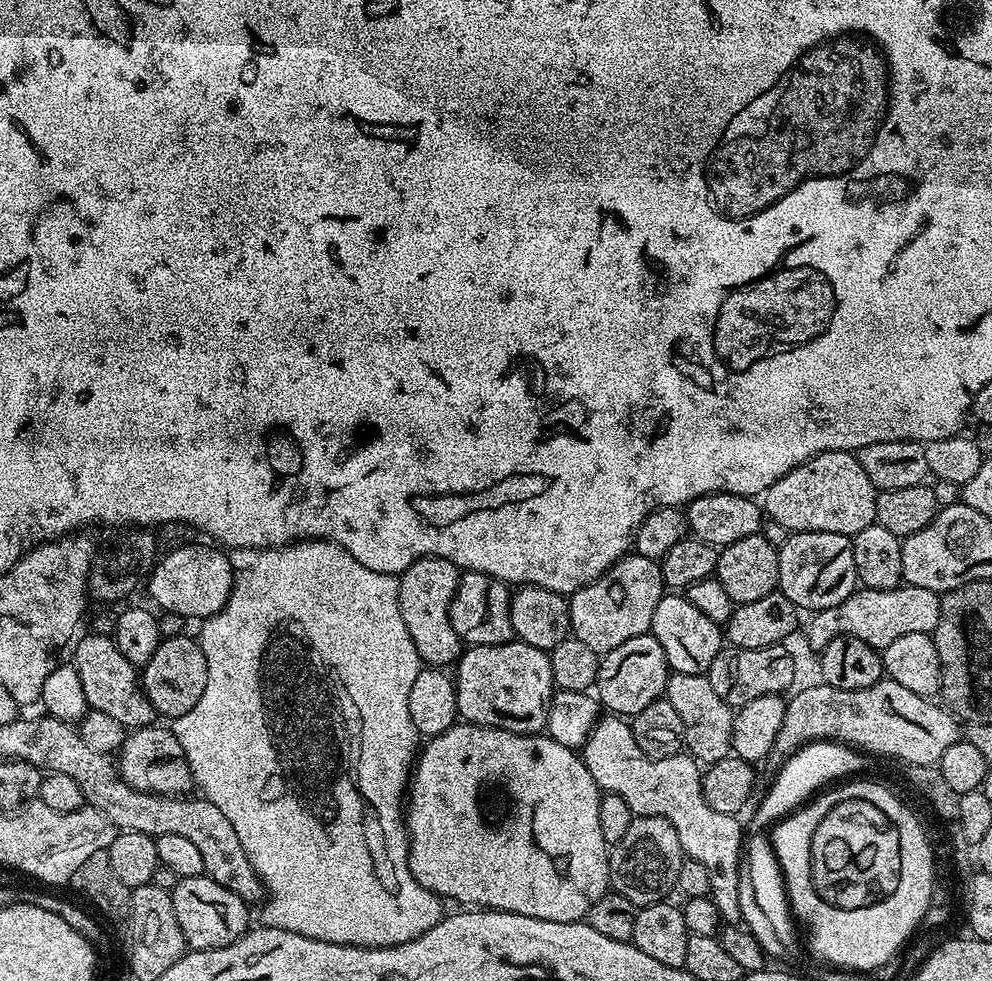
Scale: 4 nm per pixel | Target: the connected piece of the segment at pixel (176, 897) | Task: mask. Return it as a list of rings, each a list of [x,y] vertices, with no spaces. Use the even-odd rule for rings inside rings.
[[[207,874],[202,876],[181,876],[178,886],[174,886],[172,901],[174,914],[178,914],[178,926],[182,926],[184,943],[192,950],[210,950],[230,946],[244,933],[249,931],[249,905],[238,894],[226,890],[226,886],[218,886]]]

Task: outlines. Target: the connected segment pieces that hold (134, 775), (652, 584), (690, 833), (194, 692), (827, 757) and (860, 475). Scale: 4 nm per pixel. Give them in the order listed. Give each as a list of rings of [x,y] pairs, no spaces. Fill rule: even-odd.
[[[149,726],[129,731],[118,750],[120,777],[130,786],[143,792],[157,792],[163,796],[182,796],[194,788],[192,771],[171,727]]]
[[[625,554],[604,575],[571,593],[568,600],[571,635],[586,642],[586,646],[598,654],[618,650],[622,642],[651,633],[654,610],[658,610],[658,602],[665,595],[659,563],[635,554]]]
[[[615,714],[601,715],[590,738],[584,743],[582,759],[590,778],[601,793],[613,792],[630,806],[633,817],[661,816],[678,830],[685,857],[702,862],[710,870],[710,898],[724,922],[736,922],[740,916],[740,880],[742,884],[742,840],[736,816],[718,814],[706,802],[702,768],[687,754],[658,758],[648,756],[634,742],[631,723]]]
[[[188,634],[161,639],[158,650],[154,650],[154,658],[142,666],[142,683],[145,694],[161,717],[186,714],[194,710],[194,705],[202,698],[202,690],[206,690],[206,654]]]
[[[839,742],[809,743],[799,748],[783,768],[775,773],[773,780],[776,781],[772,789],[765,794],[760,809],[752,816],[753,826],[756,830],[767,830],[771,835],[781,833],[788,818],[805,804],[811,804],[817,794],[825,791],[826,786],[830,785],[831,790],[842,790],[844,784],[853,783],[863,773],[860,771],[864,768],[864,760],[859,755],[864,757],[855,747]]]
[[[823,452],[790,470],[763,493],[767,519],[778,522],[789,534],[829,532],[854,537],[876,523],[878,490],[866,478],[859,459],[850,452]]]

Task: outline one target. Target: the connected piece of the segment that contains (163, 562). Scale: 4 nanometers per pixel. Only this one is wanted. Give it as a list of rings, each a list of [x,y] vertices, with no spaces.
[[[184,544],[157,559],[146,581],[151,603],[157,609],[182,614],[189,621],[203,622],[226,606],[232,593],[232,562],[219,552],[219,547],[208,544]]]

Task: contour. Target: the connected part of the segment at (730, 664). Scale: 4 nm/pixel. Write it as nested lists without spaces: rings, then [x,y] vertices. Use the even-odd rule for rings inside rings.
[[[784,644],[769,648],[721,647],[706,673],[710,686],[714,686],[718,698],[734,710],[746,702],[754,702],[754,698],[787,693],[787,688],[796,680],[796,660],[786,649]]]

